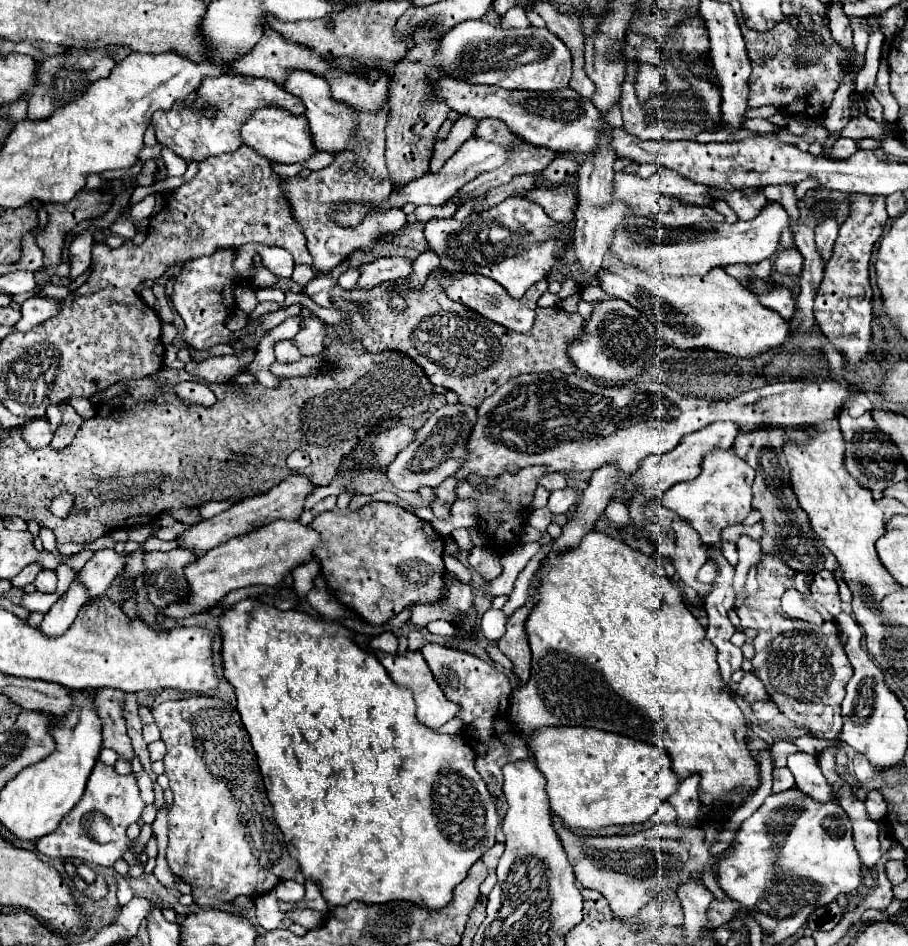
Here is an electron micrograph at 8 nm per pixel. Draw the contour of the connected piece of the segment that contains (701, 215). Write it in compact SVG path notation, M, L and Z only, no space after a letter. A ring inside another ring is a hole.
M672 199L670 211L654 215L654 219L656 223L662 223L662 225L688 227L688 225L696 225L702 221L722 221L724 215L716 213L708 205L690 205L690 203L680 203L678 199Z

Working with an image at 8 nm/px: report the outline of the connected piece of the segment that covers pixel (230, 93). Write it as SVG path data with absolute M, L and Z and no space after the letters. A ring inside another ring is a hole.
M224 73L220 77L204 77L202 85L196 89L194 103L186 105L184 101L176 101L170 111L156 111L152 115L152 125L156 129L158 143L172 149L186 163L200 163L212 155L234 153L236 147L242 145L240 129L244 125L244 119L248 119L254 111L272 105L280 105L294 115L304 113L304 103L300 103L300 99L284 91L280 85L268 79L248 79L242 75ZM208 107L214 109L212 117L204 115Z

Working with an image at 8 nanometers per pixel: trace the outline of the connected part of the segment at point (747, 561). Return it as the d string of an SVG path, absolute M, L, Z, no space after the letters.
M742 535L736 545L738 545L740 561L735 566L734 588L736 589L736 599L738 599L745 595L744 585L748 571L762 559L762 547L760 547L760 541L756 541L748 535Z

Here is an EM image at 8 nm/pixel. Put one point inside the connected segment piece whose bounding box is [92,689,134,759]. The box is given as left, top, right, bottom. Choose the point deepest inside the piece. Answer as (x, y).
(108, 703)

